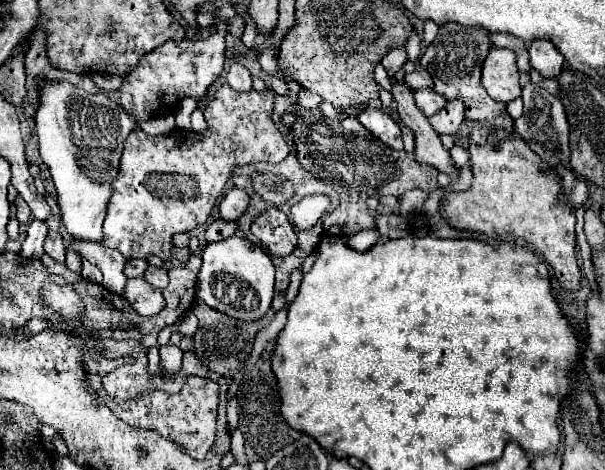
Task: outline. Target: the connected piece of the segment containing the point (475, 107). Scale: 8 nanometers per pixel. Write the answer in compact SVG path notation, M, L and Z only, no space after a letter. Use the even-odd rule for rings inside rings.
M449 23L441 27L439 37L425 47L423 57L419 59L421 67L425 67L433 75L433 89L445 97L445 101L461 99L465 103L465 119L467 121L479 121L489 123L493 127L499 127L507 133L513 133L513 119L509 117L503 103L495 103L481 85L481 67L489 53L491 41L487 31L483 29L471 29L471 27L459 27L455 23ZM459 29L459 31L457 31Z

